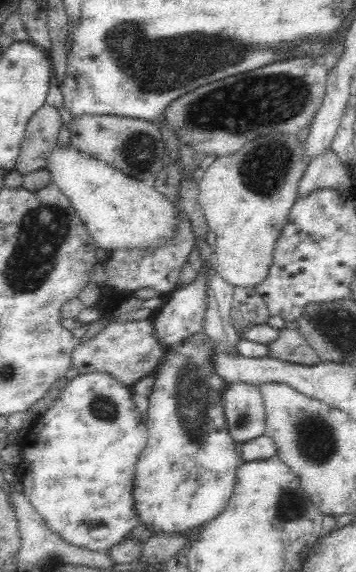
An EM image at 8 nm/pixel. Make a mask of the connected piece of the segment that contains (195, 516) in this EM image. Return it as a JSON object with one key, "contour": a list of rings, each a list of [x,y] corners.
{"contour":[[[188,339],[179,341],[167,346],[167,353],[153,374],[155,385],[148,398],[148,417],[145,420],[148,441],[136,463],[132,491],[134,513],[140,525],[144,525],[149,532],[155,532],[153,536],[193,535],[227,509],[234,493],[236,471],[241,460],[222,412],[223,391],[227,383],[214,372],[215,352],[206,345],[195,347],[188,343]]]}

